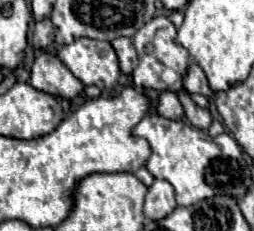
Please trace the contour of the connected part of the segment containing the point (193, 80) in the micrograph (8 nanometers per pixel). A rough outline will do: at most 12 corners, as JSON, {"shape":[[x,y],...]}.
{"shape":[[190,63],[184,79],[188,93],[212,99],[216,93],[198,63]]}

